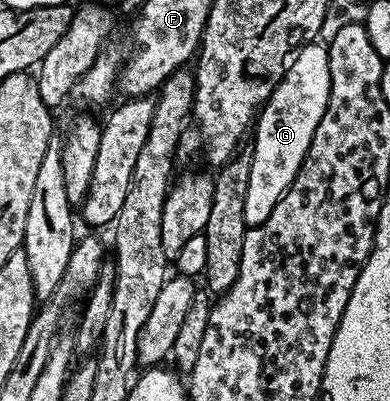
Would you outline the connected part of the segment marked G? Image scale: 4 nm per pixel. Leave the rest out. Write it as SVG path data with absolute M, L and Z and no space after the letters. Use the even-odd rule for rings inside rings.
M322 41L305 43L303 47L299 47L289 60L284 77L276 85L269 101L263 105L262 110L256 116L256 122L252 128L254 148L249 152L252 157L252 173L248 173L248 194L244 196L244 221L247 228L268 221L272 209L276 209L276 205L284 197L284 193L293 185L294 179L298 176L298 171L306 159L306 154L310 152L316 125L320 125L320 117L324 117L324 109L328 105L330 96L329 52L329 46Z

